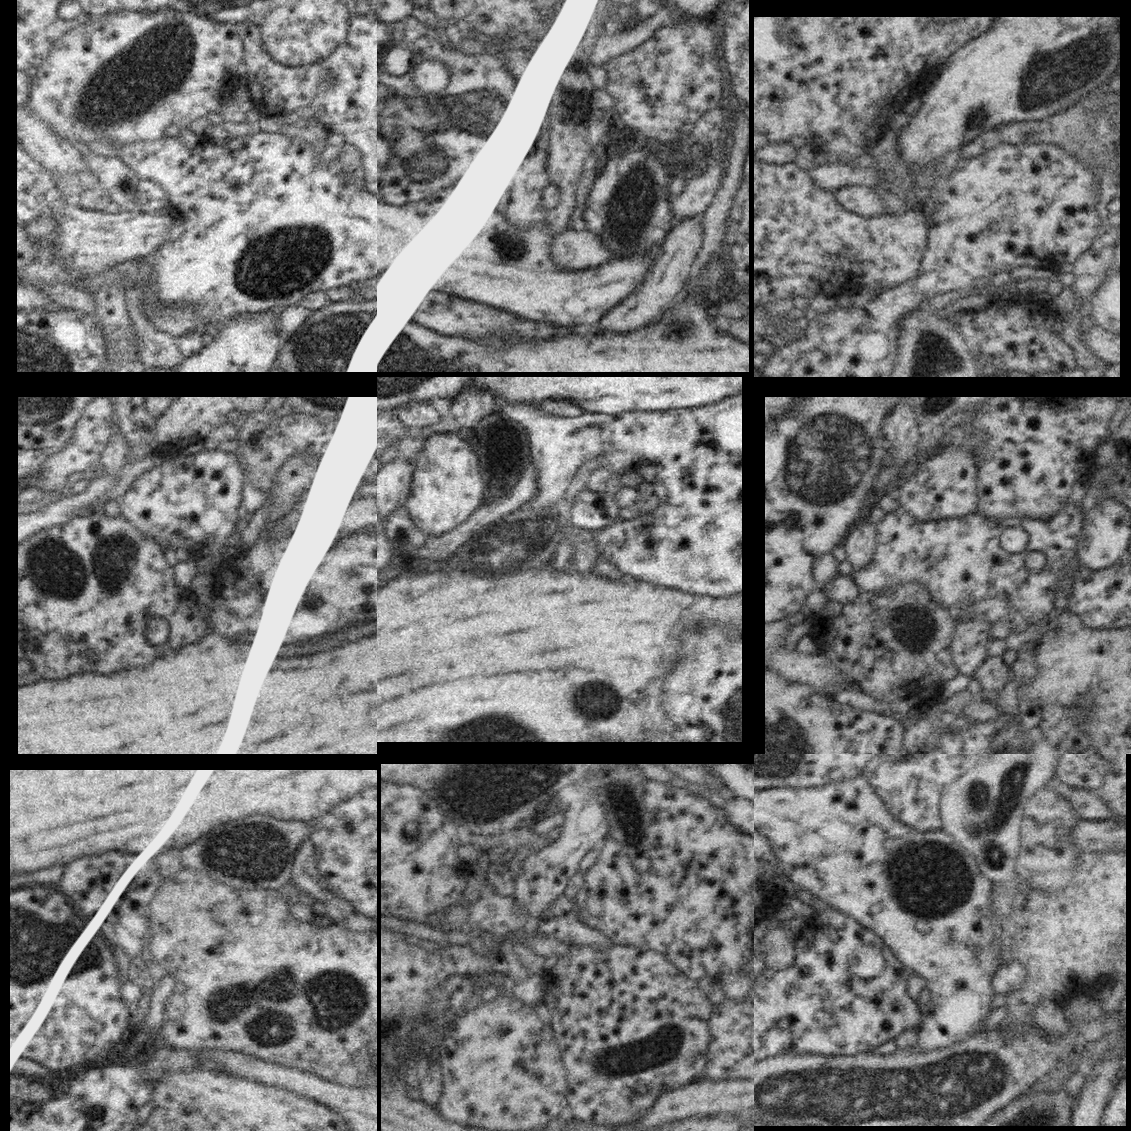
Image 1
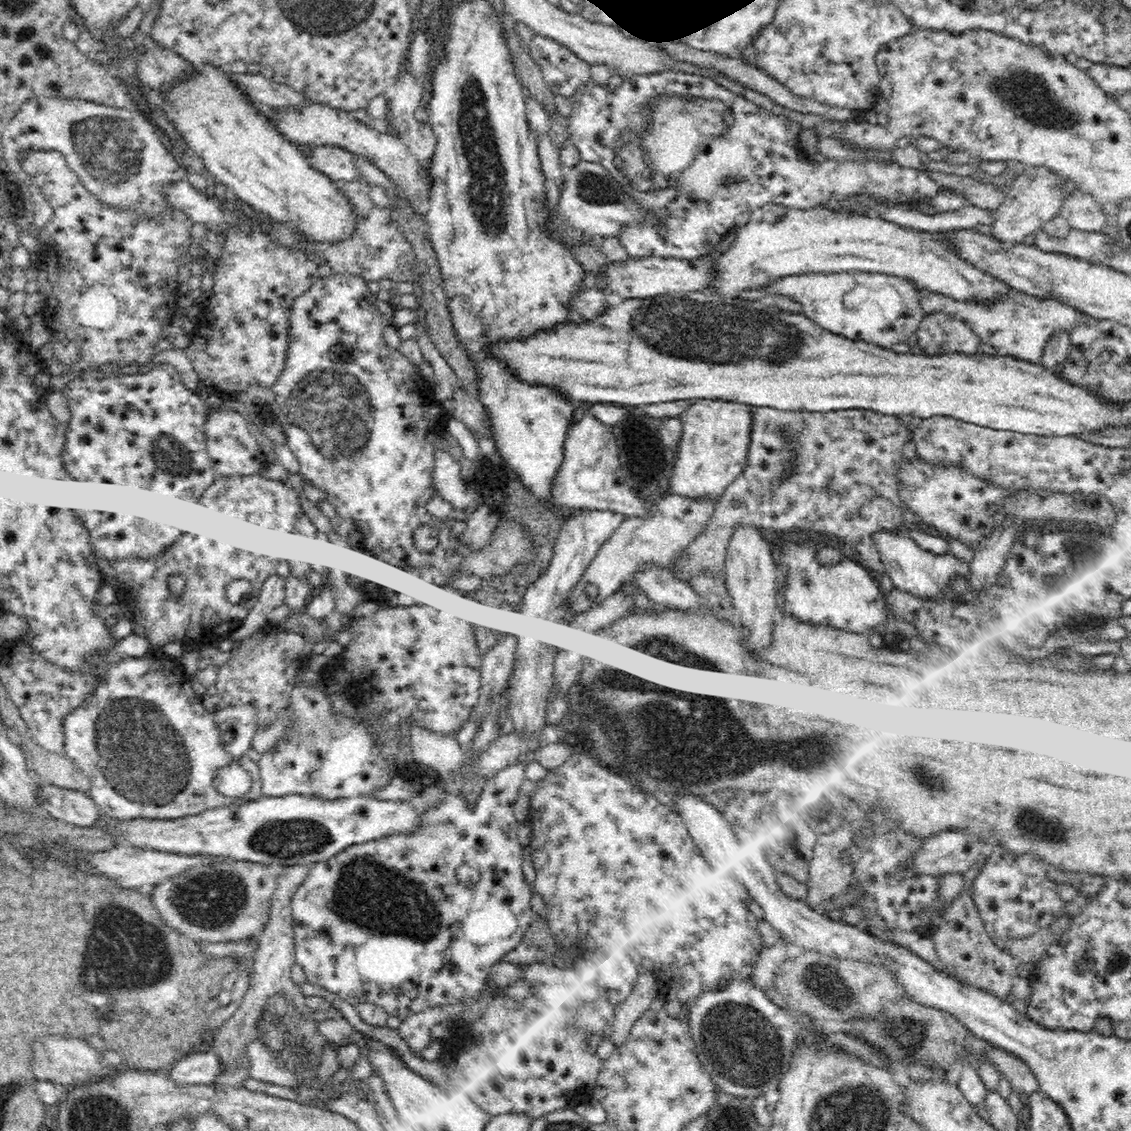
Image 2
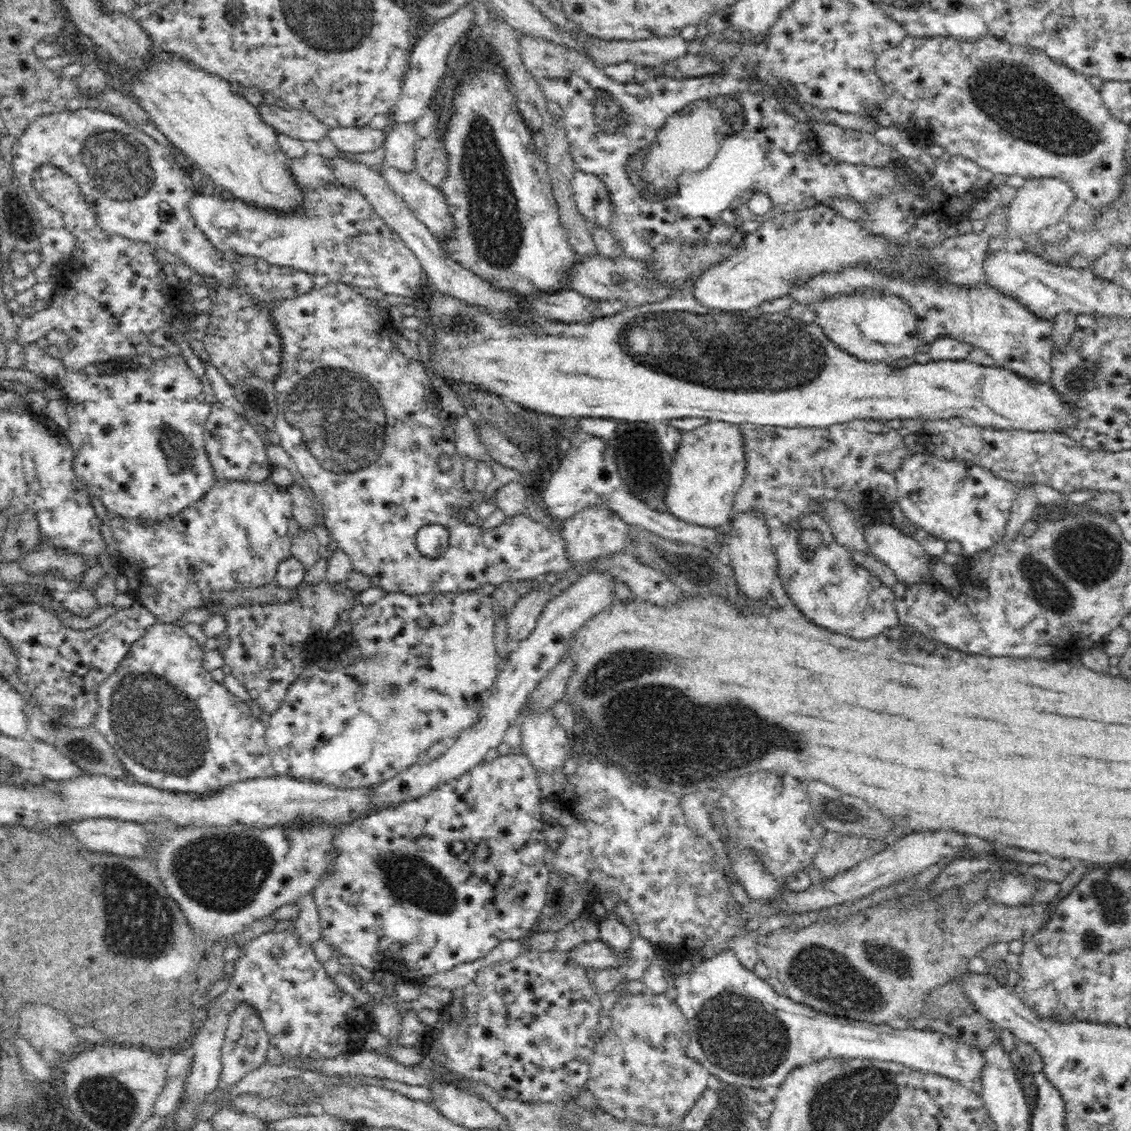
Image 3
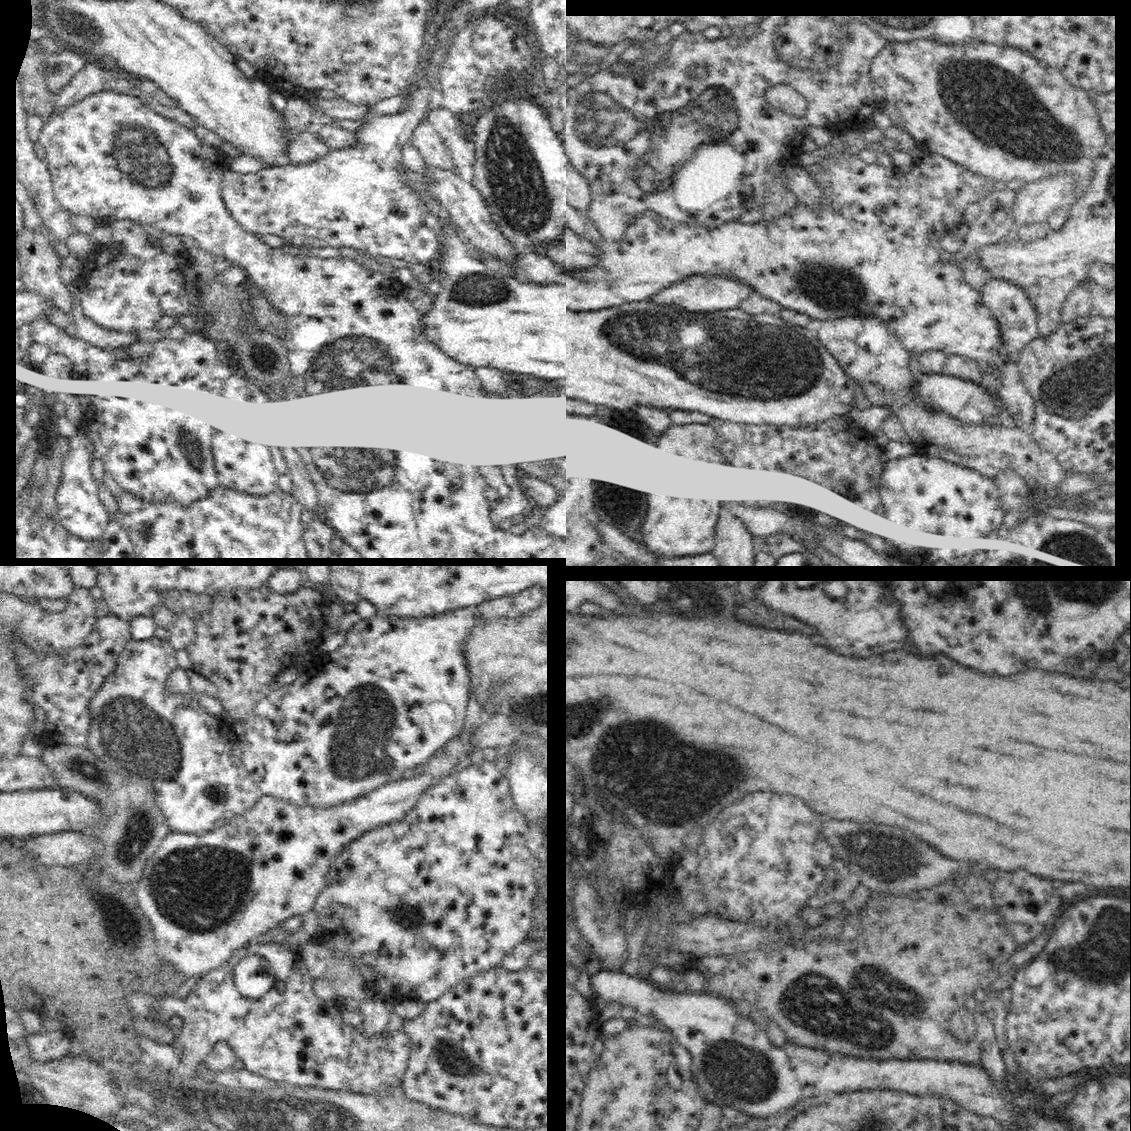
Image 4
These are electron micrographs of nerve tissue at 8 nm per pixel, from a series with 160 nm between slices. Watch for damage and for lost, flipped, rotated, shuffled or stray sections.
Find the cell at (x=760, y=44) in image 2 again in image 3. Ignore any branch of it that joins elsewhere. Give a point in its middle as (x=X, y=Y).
(x=639, y=136)

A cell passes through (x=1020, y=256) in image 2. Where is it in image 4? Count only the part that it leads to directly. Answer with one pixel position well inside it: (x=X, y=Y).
(x=1015, y=317)

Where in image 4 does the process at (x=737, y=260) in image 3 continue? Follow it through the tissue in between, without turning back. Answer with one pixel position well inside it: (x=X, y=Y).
(x=702, y=293)

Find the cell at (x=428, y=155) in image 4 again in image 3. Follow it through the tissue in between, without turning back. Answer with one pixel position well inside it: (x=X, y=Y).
(x=401, y=142)

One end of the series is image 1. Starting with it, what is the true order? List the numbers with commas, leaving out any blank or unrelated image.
1, 4, 3, 2

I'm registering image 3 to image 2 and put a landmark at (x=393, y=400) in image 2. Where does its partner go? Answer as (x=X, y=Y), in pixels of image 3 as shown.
(x=397, y=407)

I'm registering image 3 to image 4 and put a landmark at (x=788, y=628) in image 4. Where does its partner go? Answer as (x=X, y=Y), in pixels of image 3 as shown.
(x=791, y=604)

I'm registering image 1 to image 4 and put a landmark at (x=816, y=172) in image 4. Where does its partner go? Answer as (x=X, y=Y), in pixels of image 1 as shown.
(x=301, y=155)

